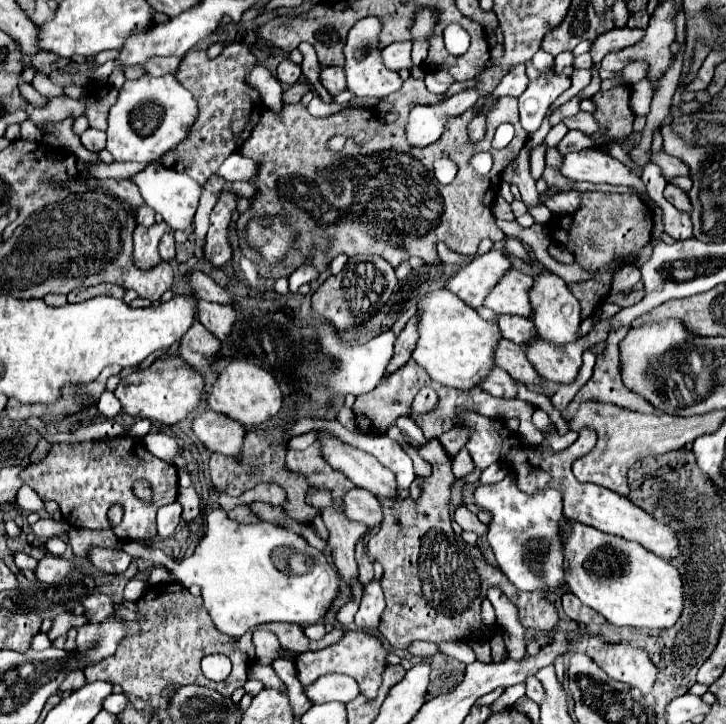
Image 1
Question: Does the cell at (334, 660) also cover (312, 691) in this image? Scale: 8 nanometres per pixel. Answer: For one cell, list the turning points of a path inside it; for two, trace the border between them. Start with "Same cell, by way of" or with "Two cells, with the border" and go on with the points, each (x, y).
Two cells, with the border (306, 686), (312, 685), (312, 683), (314, 683), (324, 675), (344, 674), (356, 679), (359, 688), (361, 689), (361, 692)

